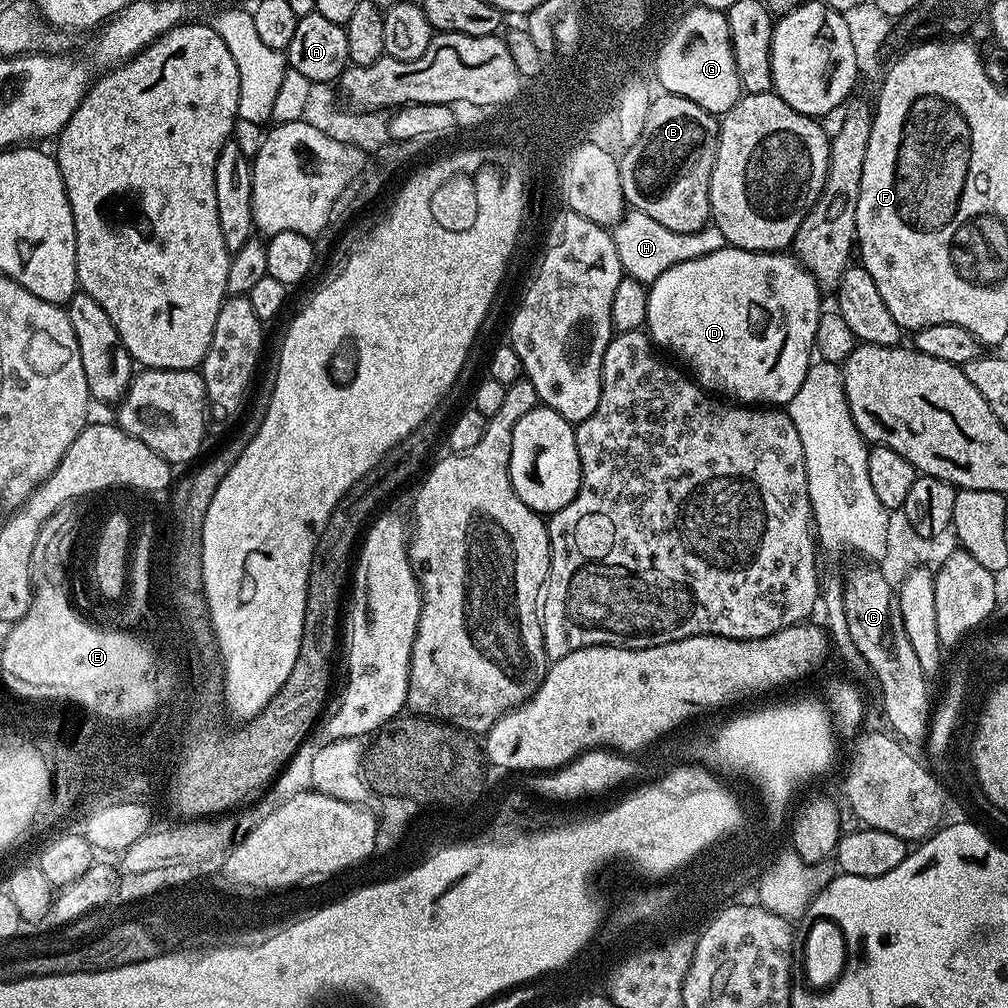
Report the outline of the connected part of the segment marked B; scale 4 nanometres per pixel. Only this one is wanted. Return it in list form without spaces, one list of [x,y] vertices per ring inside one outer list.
[[[660,94],[653,99],[638,142],[619,157],[620,185],[629,209],[650,214],[670,230],[696,232],[709,223],[710,174],[716,157],[720,125],[717,117],[681,96]]]

